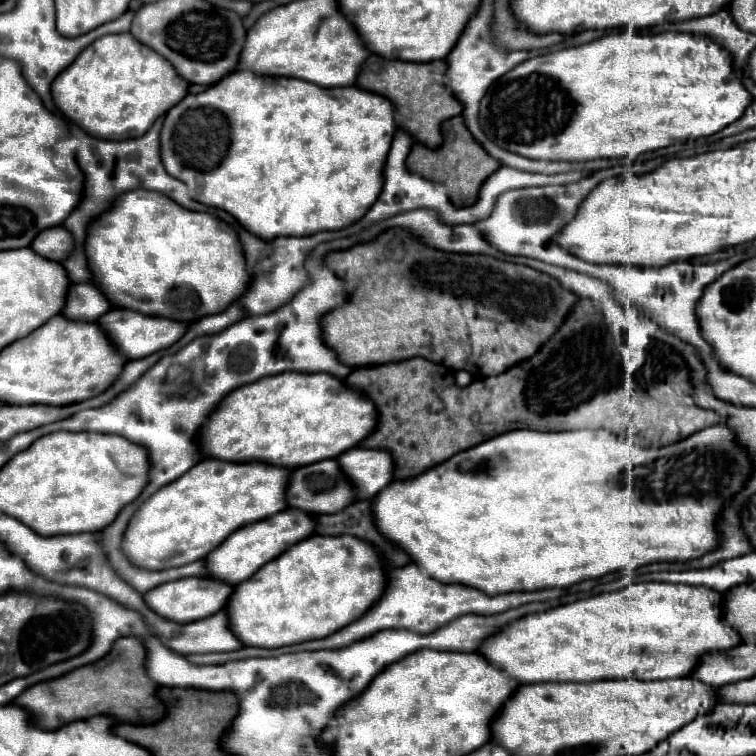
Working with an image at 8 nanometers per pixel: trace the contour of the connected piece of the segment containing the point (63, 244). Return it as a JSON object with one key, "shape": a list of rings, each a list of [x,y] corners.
{"shape":[[[55,226],[43,230],[43,234],[39,234],[39,238],[35,238],[35,242],[31,242],[29,248],[47,260],[61,262],[71,252],[73,238],[67,230],[63,230],[63,226]]]}

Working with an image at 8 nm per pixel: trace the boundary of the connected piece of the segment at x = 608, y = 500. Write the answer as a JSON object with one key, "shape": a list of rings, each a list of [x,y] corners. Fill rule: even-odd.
{"shape":[[[725,426],[703,428],[685,440],[679,440],[671,446],[663,446],[657,450],[637,448],[633,440],[613,436],[607,430],[571,430],[571,432],[511,430],[487,442],[481,442],[471,450],[463,450],[455,454],[455,458],[449,458],[447,462],[441,462],[439,466],[425,470],[423,474],[419,474],[419,478],[395,480],[387,484],[373,498],[371,510],[375,518],[375,528],[389,542],[405,550],[413,560],[413,564],[417,564],[419,570],[423,570],[423,574],[427,574],[429,578],[435,578],[437,582],[463,582],[463,586],[475,586],[485,594],[523,592],[523,590],[541,590],[541,588],[567,588],[581,580],[599,578],[615,570],[639,568],[643,564],[653,564],[653,562],[691,560],[713,550],[717,546],[717,534],[713,530],[715,516],[723,508],[723,502],[741,490],[749,474],[751,474],[751,464],[747,460],[747,454],[735,444],[733,434]]]}

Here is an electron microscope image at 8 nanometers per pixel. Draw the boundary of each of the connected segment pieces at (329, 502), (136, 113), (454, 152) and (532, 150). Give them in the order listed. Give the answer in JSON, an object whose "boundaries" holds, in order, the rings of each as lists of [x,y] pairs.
{"boundaries":[[[[321,460],[321,462],[309,464],[309,466],[291,470],[289,484],[285,490],[285,500],[287,500],[289,508],[299,508],[299,510],[311,512],[311,514],[339,512],[353,502],[353,496],[355,496],[355,490],[351,486],[351,482],[347,480],[347,476],[339,470],[335,460]]],[[[129,32],[101,36],[89,44],[51,82],[55,106],[93,138],[127,140],[143,136],[155,118],[165,114],[187,94],[189,82],[177,76],[175,68],[139,44]]],[[[455,116],[451,120],[445,120],[441,124],[441,134],[443,134],[443,146],[437,150],[427,150],[421,144],[413,144],[409,156],[407,156],[407,168],[421,178],[439,182],[445,186],[445,192],[451,200],[453,206],[471,206],[477,198],[477,190],[481,182],[493,174],[499,168],[499,162],[493,160],[467,132],[463,118]]],[[[620,31],[607,34],[599,40],[593,40],[583,46],[565,48],[559,52],[549,52],[537,58],[529,58],[527,62],[521,62],[503,78],[497,78],[487,90],[487,94],[479,102],[479,126],[483,126],[483,132],[487,138],[491,138],[495,144],[503,146],[503,150],[509,150],[513,154],[531,158],[531,160],[549,160],[549,162],[589,162],[599,158],[631,158],[635,160],[639,154],[653,152],[671,144],[679,144],[685,140],[695,140],[701,136],[711,136],[743,114],[747,104],[751,102],[749,92],[741,86],[741,74],[733,70],[729,52],[715,44],[709,38],[693,36],[693,34],[679,34],[679,32],[663,32],[663,34],[647,34],[639,36],[639,33]]]]}

